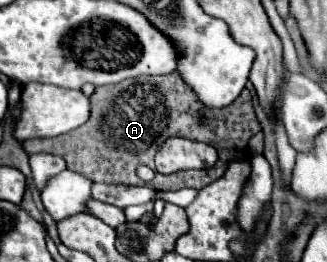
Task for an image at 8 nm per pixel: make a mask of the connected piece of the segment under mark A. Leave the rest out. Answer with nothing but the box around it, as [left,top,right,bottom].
[23,72,261,190]

